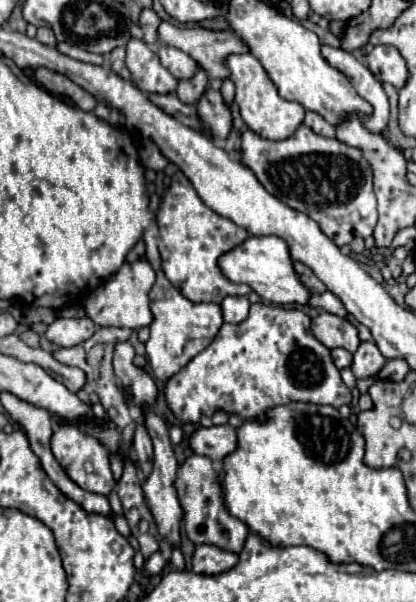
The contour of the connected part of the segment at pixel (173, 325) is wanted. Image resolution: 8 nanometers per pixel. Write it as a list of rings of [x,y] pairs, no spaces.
[[[159,270],[157,280],[149,292],[149,308],[153,314],[151,322],[151,336],[145,344],[147,348],[147,362],[149,368],[153,370],[153,376],[159,382],[167,382],[173,374],[177,374],[195,354],[205,350],[213,338],[217,336],[223,316],[221,316],[221,306],[219,304],[195,304],[187,300]]]

